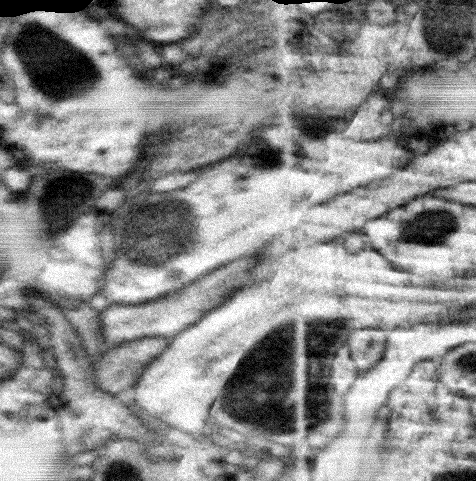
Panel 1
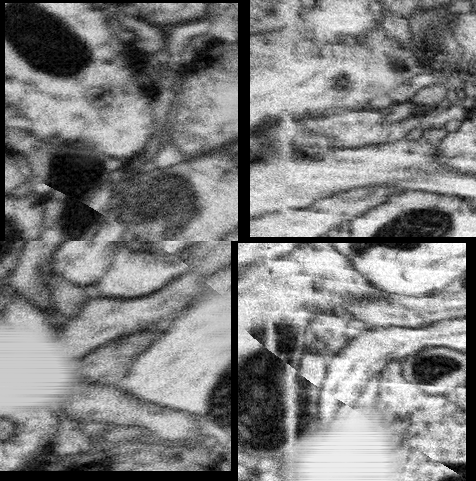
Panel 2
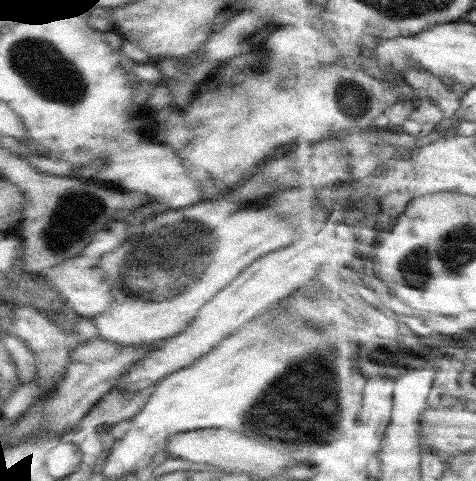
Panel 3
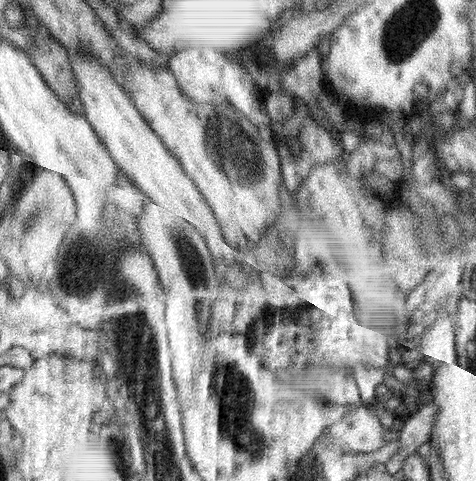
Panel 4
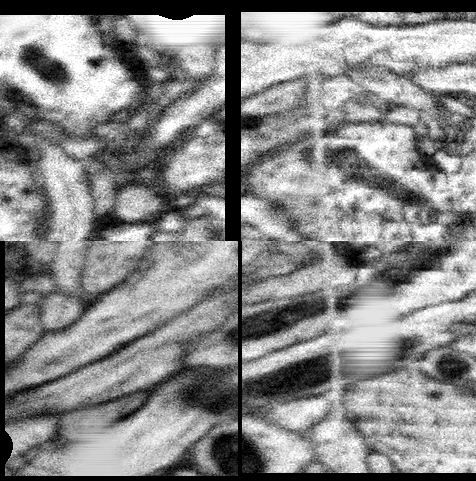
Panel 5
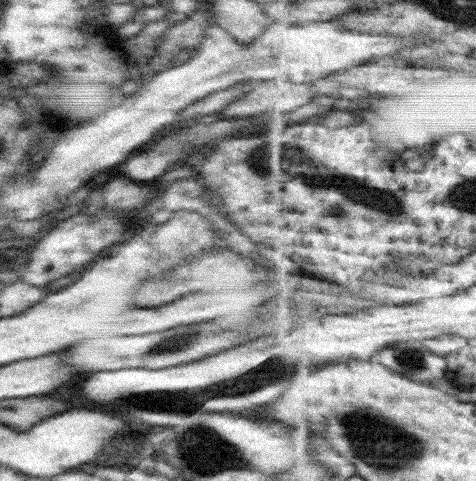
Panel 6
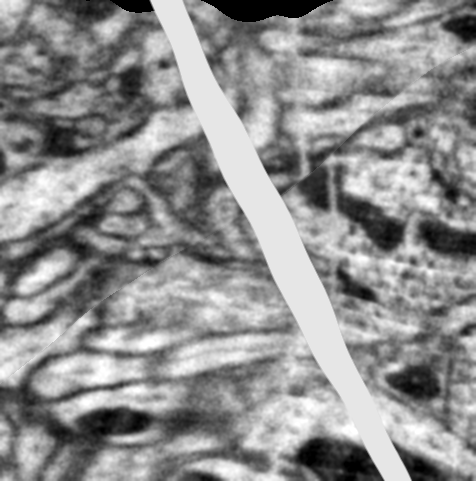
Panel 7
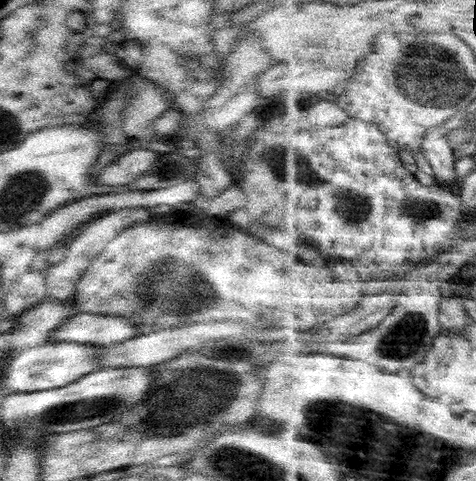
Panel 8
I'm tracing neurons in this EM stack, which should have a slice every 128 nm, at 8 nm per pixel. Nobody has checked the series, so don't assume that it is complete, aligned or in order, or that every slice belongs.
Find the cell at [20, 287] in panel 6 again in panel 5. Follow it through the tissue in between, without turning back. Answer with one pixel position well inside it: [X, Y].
[58, 312]

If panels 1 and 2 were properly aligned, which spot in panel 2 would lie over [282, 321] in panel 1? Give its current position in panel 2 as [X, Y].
[253, 314]

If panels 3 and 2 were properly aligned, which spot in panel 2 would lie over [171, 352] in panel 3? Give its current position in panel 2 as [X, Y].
[162, 315]

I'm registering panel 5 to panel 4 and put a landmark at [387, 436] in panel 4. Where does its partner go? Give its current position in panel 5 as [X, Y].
[474, 125]

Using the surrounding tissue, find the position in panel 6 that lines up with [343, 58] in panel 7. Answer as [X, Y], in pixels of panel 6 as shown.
[320, 33]

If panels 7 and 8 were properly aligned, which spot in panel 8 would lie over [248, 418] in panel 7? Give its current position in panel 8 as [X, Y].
[261, 389]

